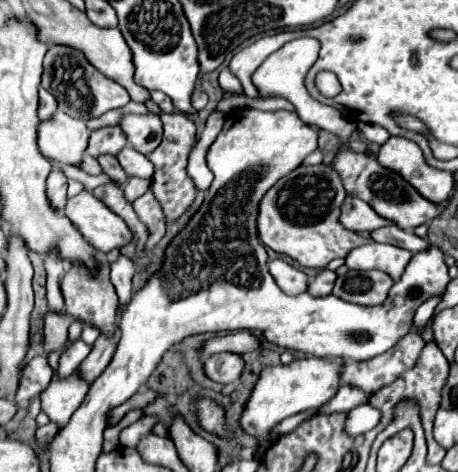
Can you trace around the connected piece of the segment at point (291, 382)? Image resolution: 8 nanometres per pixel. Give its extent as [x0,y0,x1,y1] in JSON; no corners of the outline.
[242,357,344,447]

